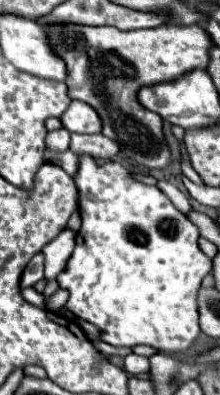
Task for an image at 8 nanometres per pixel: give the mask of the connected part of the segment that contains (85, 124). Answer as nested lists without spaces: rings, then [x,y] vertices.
[[[74,100],[68,110],[60,116],[62,124],[66,130],[70,132],[80,132],[80,134],[98,134],[102,132],[102,120],[98,116],[98,112],[86,104],[86,102],[78,102]]]

